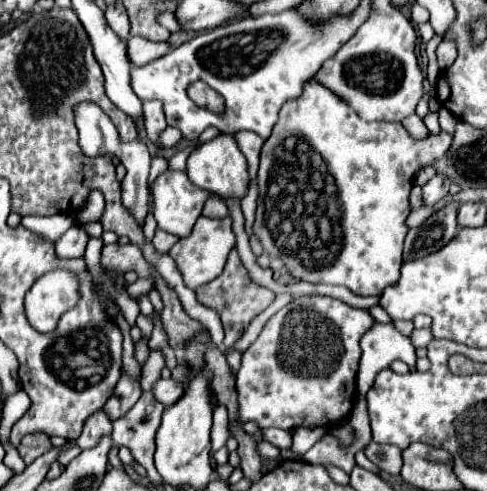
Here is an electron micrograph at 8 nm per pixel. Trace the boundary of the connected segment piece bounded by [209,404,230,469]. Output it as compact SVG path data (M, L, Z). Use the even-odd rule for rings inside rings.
M222 404L214 407L213 410L213 425L211 428L211 450L210 450L210 462L213 469L218 466L213 459L213 453L218 449L226 445L226 441L230 436L230 430L228 428L229 419L228 411Z

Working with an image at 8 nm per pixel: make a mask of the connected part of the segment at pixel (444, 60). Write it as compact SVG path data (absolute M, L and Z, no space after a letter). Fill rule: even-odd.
M440 42L436 49L436 56L440 70L446 70L457 57L456 44L454 42Z

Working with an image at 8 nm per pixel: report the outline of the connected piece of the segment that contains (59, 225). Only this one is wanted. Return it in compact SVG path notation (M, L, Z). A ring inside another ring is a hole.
M56 214L56 216L24 216L22 226L28 228L34 234L40 234L44 240L50 240L52 244L64 234L66 228L70 228L76 222L74 214Z

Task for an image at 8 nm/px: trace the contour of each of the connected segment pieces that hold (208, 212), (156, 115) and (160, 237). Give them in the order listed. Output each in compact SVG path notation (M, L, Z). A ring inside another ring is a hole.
M216 194L210 196L204 204L204 210L202 210L202 216L208 216L208 218L224 218L228 214L228 206L224 200L220 200Z
M148 100L142 102L142 110L144 110L144 128L154 138L156 132L162 132L166 128L162 104L158 100Z
M157 229L152 239L152 244L161 253L168 253L179 237Z

